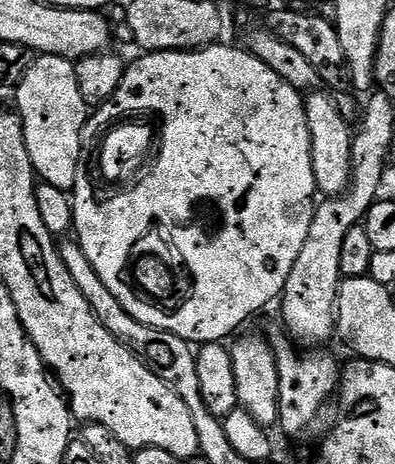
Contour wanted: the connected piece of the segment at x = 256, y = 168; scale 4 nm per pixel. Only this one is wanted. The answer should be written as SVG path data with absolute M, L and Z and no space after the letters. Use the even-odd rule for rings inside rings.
M212 44L186 52L147 52L135 65L131 64L114 100L97 106L89 114L88 120L94 124L94 129L98 129L98 125L102 125L110 113L118 113L118 109L142 109L142 105L150 105L150 109L162 109L162 113L166 113L166 153L162 153L162 161L158 161L158 173L154 173L154 177L150 177L142 189L134 189L130 197L118 197L118 201L110 201L110 205L94 205L94 201L90 201L90 189L86 189L86 181L82 181L82 189L72 190L73 232L84 255L88 255L88 263L92 263L92 267L96 267L96 275L104 279L104 287L108 287L108 291L120 299L124 311L140 323L172 331L172 335L180 335L180 339L198 347L225 342L225 337L233 338L249 317L256 316L265 305L273 301L275 304L281 298L282 289L288 283L288 275L292 275L292 263L296 263L304 247L304 239L308 239L308 227L312 227L318 193L316 175L312 175L312 135L308 129L303 94L296 87L284 83L284 79L280 79L280 75L276 75L268 63L253 53L245 48L233 49L224 44Z

